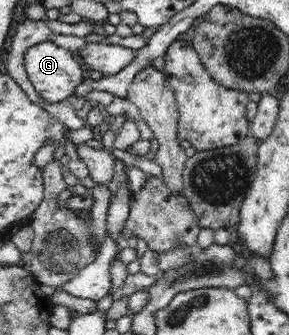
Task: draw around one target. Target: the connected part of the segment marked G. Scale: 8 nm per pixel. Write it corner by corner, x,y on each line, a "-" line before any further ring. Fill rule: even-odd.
51,41
28,47
23,53
23,61
27,79
33,84
37,95
49,103
59,103
73,95
77,84
85,77
81,60
69,50

